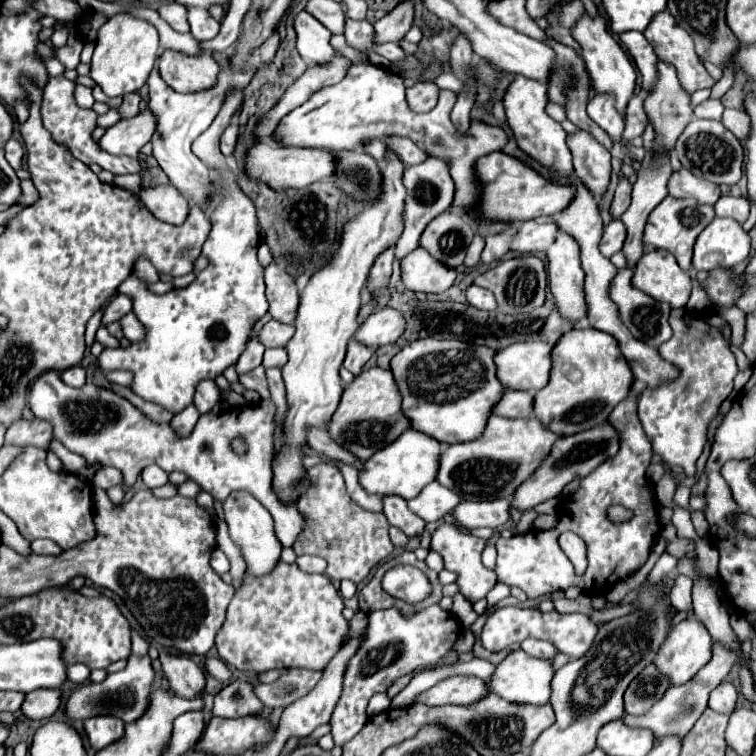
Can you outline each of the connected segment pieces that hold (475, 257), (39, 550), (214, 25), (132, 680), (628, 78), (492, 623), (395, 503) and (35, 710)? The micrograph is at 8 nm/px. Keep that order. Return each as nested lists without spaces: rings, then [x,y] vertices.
[[[478,233],[474,235],[474,238],[466,250],[466,256],[464,259],[464,265],[472,268],[479,264],[481,253],[485,246],[485,240]]]
[[[34,540],[32,542],[32,552],[34,554],[46,554],[46,556],[58,556],[62,554],[62,548],[58,544],[54,544],[52,540]]]
[[[188,8],[188,22],[198,40],[212,40],[220,30],[220,22],[214,20],[204,8]]]
[[[130,654],[128,656],[128,664],[126,664],[126,668],[122,672],[108,674],[106,680],[100,682],[100,684],[88,684],[84,688],[78,688],[68,698],[68,704],[66,704],[68,716],[70,718],[76,718],[76,720],[86,720],[90,716],[112,714],[112,716],[122,718],[124,722],[136,720],[146,710],[148,694],[152,692],[154,670],[152,670],[150,662],[152,662],[150,656],[134,656],[134,654]]]
[[[586,12],[576,20],[576,24],[570,28],[572,38],[580,44],[582,48],[582,58],[586,60],[590,78],[592,78],[592,86],[596,92],[610,92],[616,96],[616,108],[620,114],[624,114],[626,104],[630,100],[630,96],[634,94],[634,86],[636,86],[636,68],[630,62],[628,54],[622,50],[622,46],[614,40],[614,36],[608,32],[606,26],[606,18],[596,14],[594,18],[588,16]]]
[[[504,606],[498,608],[484,624],[482,628],[482,644],[496,648],[496,650],[504,650],[510,644],[516,642],[524,642],[526,638],[538,638],[538,640],[548,640],[552,642],[558,652],[568,654],[570,658],[578,658],[584,656],[592,642],[594,636],[598,634],[598,626],[584,614],[560,614],[556,610],[552,612],[540,612],[536,608],[514,608],[514,606]]]
[[[386,496],[384,498],[384,516],[396,528],[400,528],[406,536],[416,536],[424,530],[426,522],[420,516],[414,516],[406,506],[406,500],[400,496]]]
[[[34,690],[26,694],[22,704],[22,714],[30,720],[50,718],[60,708],[60,690]]]

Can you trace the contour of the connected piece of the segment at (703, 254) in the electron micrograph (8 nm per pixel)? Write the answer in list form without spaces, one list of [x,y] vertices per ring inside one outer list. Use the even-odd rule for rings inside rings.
[[[714,218],[696,238],[692,268],[712,272],[716,268],[734,268],[750,256],[750,236],[736,220]]]

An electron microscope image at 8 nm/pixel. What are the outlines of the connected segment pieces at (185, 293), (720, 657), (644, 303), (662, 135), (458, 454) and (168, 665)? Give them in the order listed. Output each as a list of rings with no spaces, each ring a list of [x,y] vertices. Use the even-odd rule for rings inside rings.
[[[228,88],[218,116],[192,144],[192,152],[210,166],[220,180],[226,176],[226,188],[220,184],[220,202],[210,216],[212,230],[202,246],[202,254],[210,260],[208,268],[198,272],[194,286],[182,290],[174,288],[162,296],[148,290],[148,284],[136,274],[128,276],[118,292],[134,302],[134,314],[146,328],[146,340],[128,348],[104,348],[98,356],[98,366],[104,374],[112,370],[134,372],[134,392],[174,414],[182,412],[192,402],[194,388],[200,380],[214,380],[238,360],[246,348],[252,326],[268,312],[262,266],[256,258],[260,246],[256,208],[248,196],[242,194],[234,172],[228,168],[222,152],[218,152],[220,134],[240,110],[242,98],[242,90]]]
[[[714,642],[710,662],[698,670],[698,674],[694,676],[694,680],[690,680],[688,684],[682,684],[682,686],[672,686],[672,688],[668,688],[666,694],[658,700],[658,704],[654,704],[654,706],[650,708],[650,712],[646,712],[644,716],[630,716],[630,714],[626,714],[626,716],[624,716],[624,724],[630,726],[630,728],[646,728],[646,730],[650,730],[656,738],[660,738],[660,736],[680,736],[680,738],[686,736],[686,734],[692,730],[694,722],[696,722],[696,720],[702,716],[702,712],[706,710],[706,706],[708,706],[708,694],[710,694],[718,684],[724,682],[724,678],[728,676],[730,668],[732,668],[736,662],[738,662],[738,654],[736,654],[736,652],[724,648],[720,642]]]
[[[622,268],[616,272],[616,276],[612,278],[610,282],[610,288],[608,288],[608,296],[610,300],[614,300],[614,304],[618,306],[618,314],[620,314],[620,320],[624,322],[624,326],[642,342],[658,348],[662,342],[666,342],[670,336],[672,336],[672,328],[670,328],[670,304],[666,302],[658,302],[650,296],[646,296],[644,292],[638,292],[636,288],[630,286],[630,276],[632,276],[632,270],[630,268]]]
[[[658,62],[658,84],[654,84],[654,92],[646,96],[644,108],[648,118],[654,120],[654,128],[658,128],[658,150],[672,150],[694,114],[690,94],[678,88],[678,78],[670,64]]]
[[[492,416],[486,424],[486,432],[478,440],[460,442],[446,446],[442,452],[442,466],[438,472],[438,482],[462,500],[496,500],[512,498],[516,488],[528,480],[534,470],[546,460],[552,444],[560,436],[550,432],[536,418],[502,418]]]
[[[160,652],[160,662],[170,682],[170,690],[186,698],[194,698],[198,692],[204,690],[206,684],[204,674],[188,656],[174,656],[168,652]]]

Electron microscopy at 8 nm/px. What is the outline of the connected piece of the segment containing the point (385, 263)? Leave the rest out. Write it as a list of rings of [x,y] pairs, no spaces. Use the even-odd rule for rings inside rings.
[[[390,246],[374,262],[370,276],[368,276],[368,284],[366,284],[366,294],[380,292],[386,300],[390,298],[388,280],[390,280],[390,274],[392,274],[392,262],[394,262],[394,248]]]

